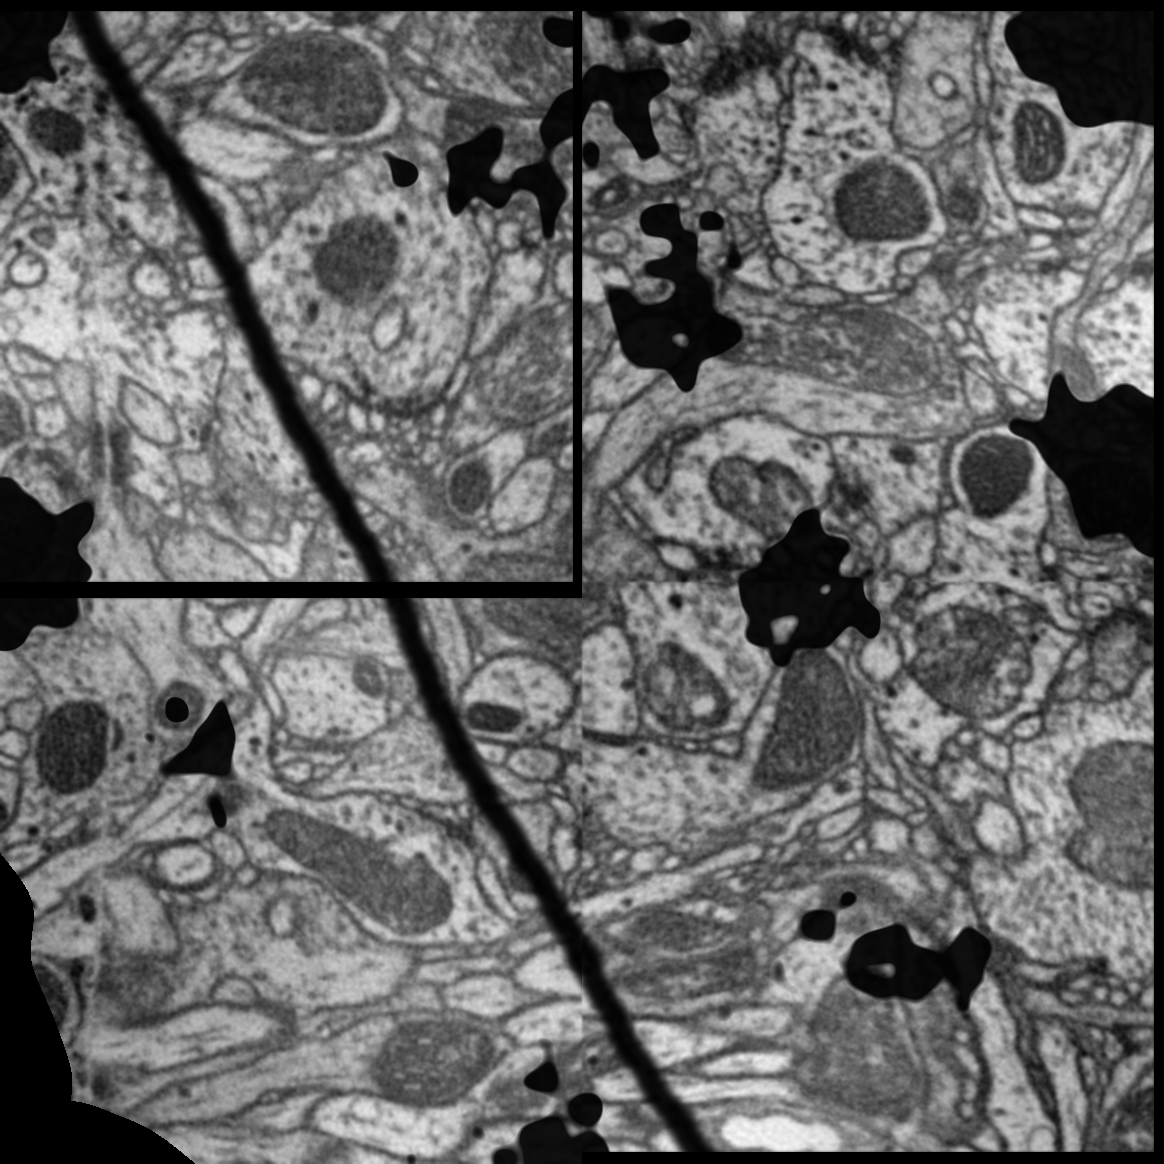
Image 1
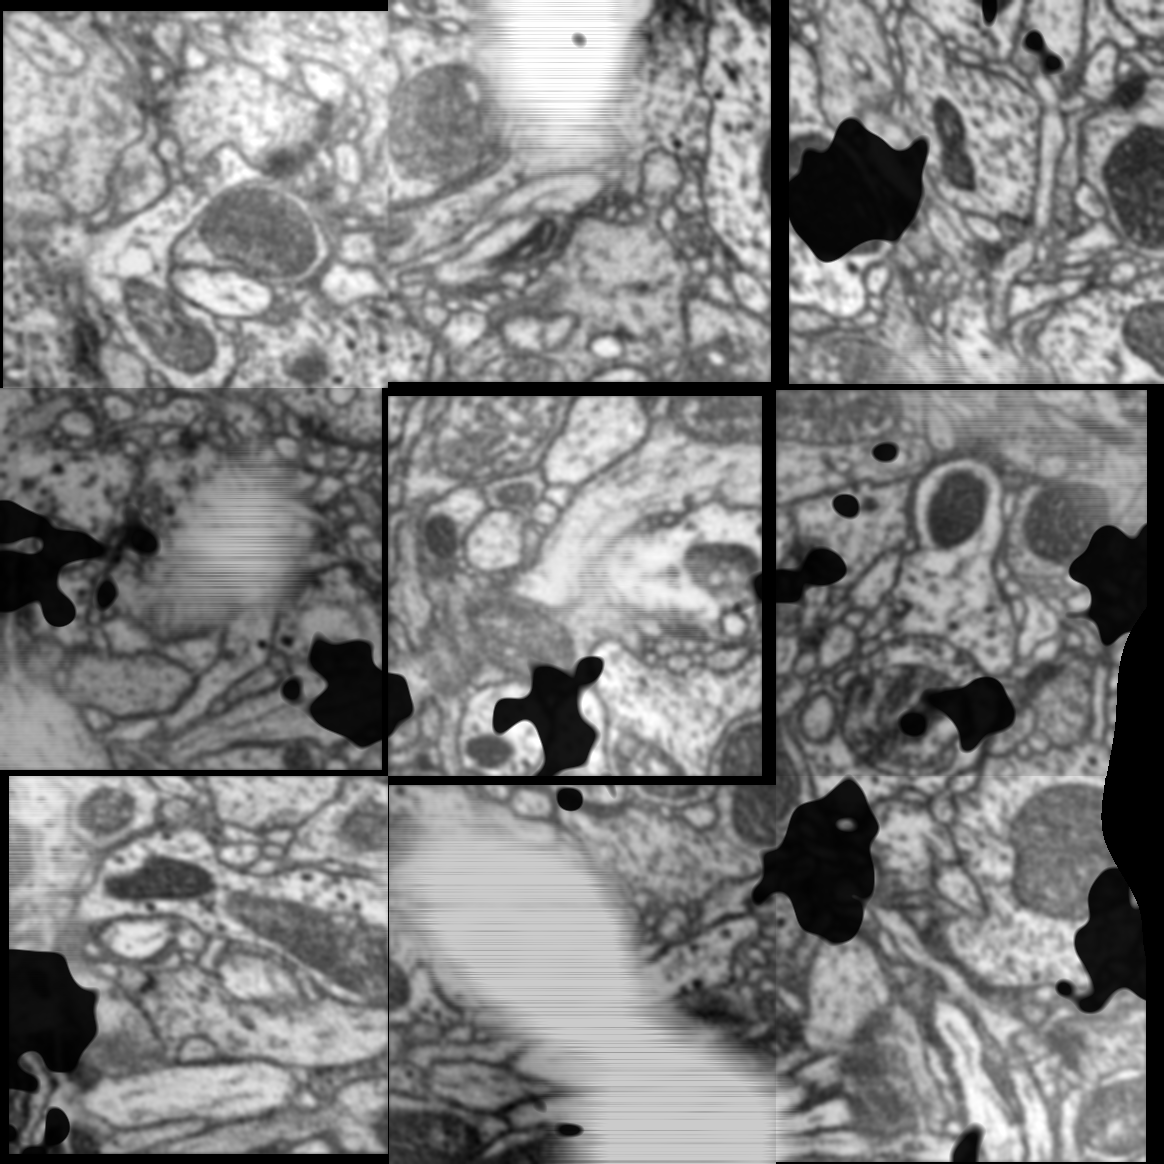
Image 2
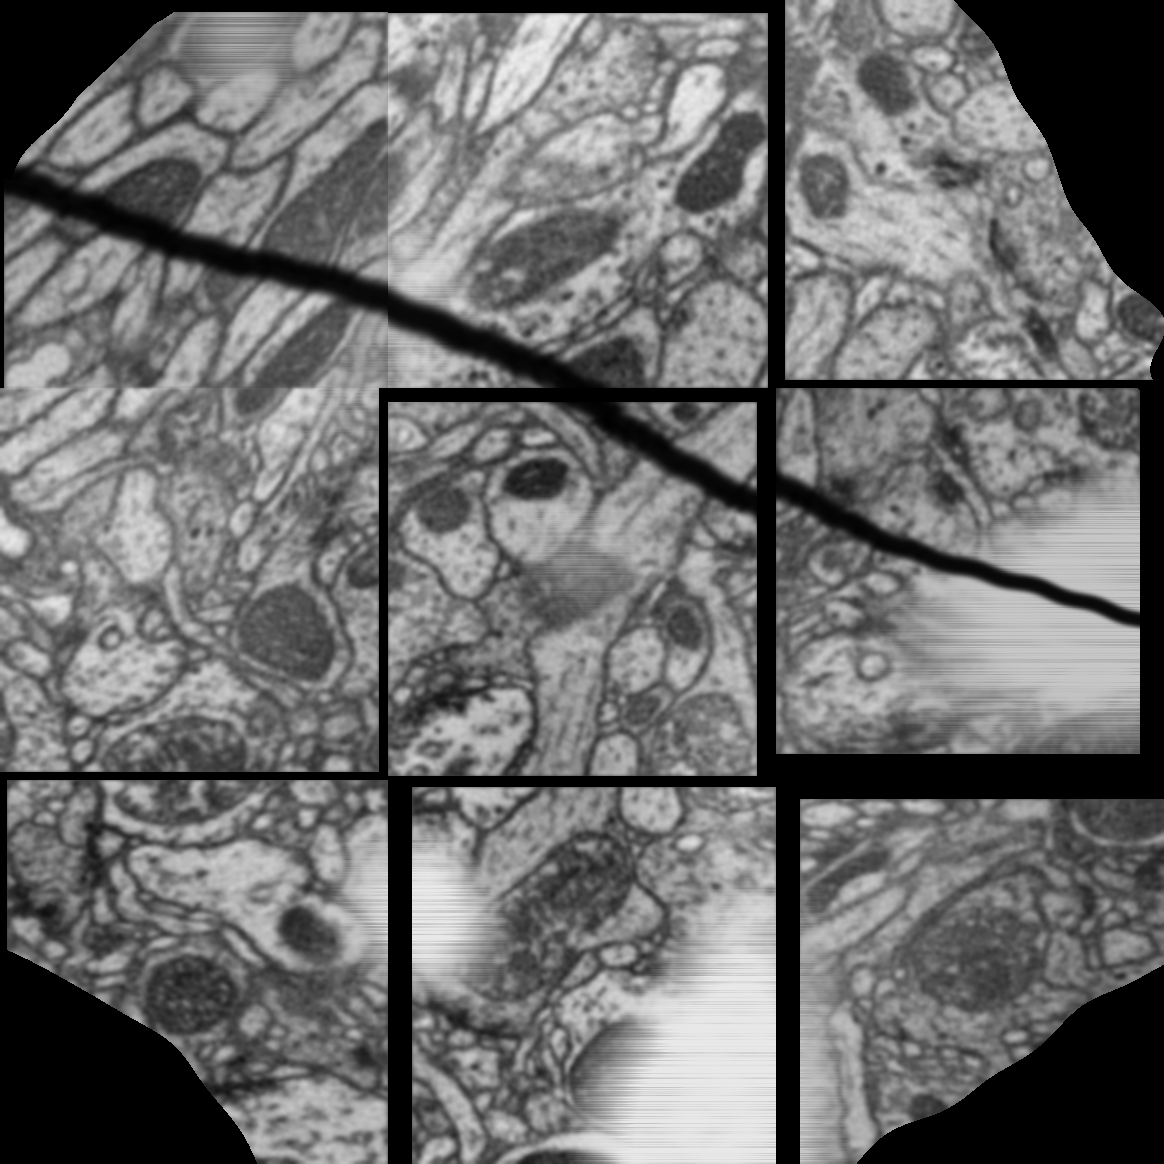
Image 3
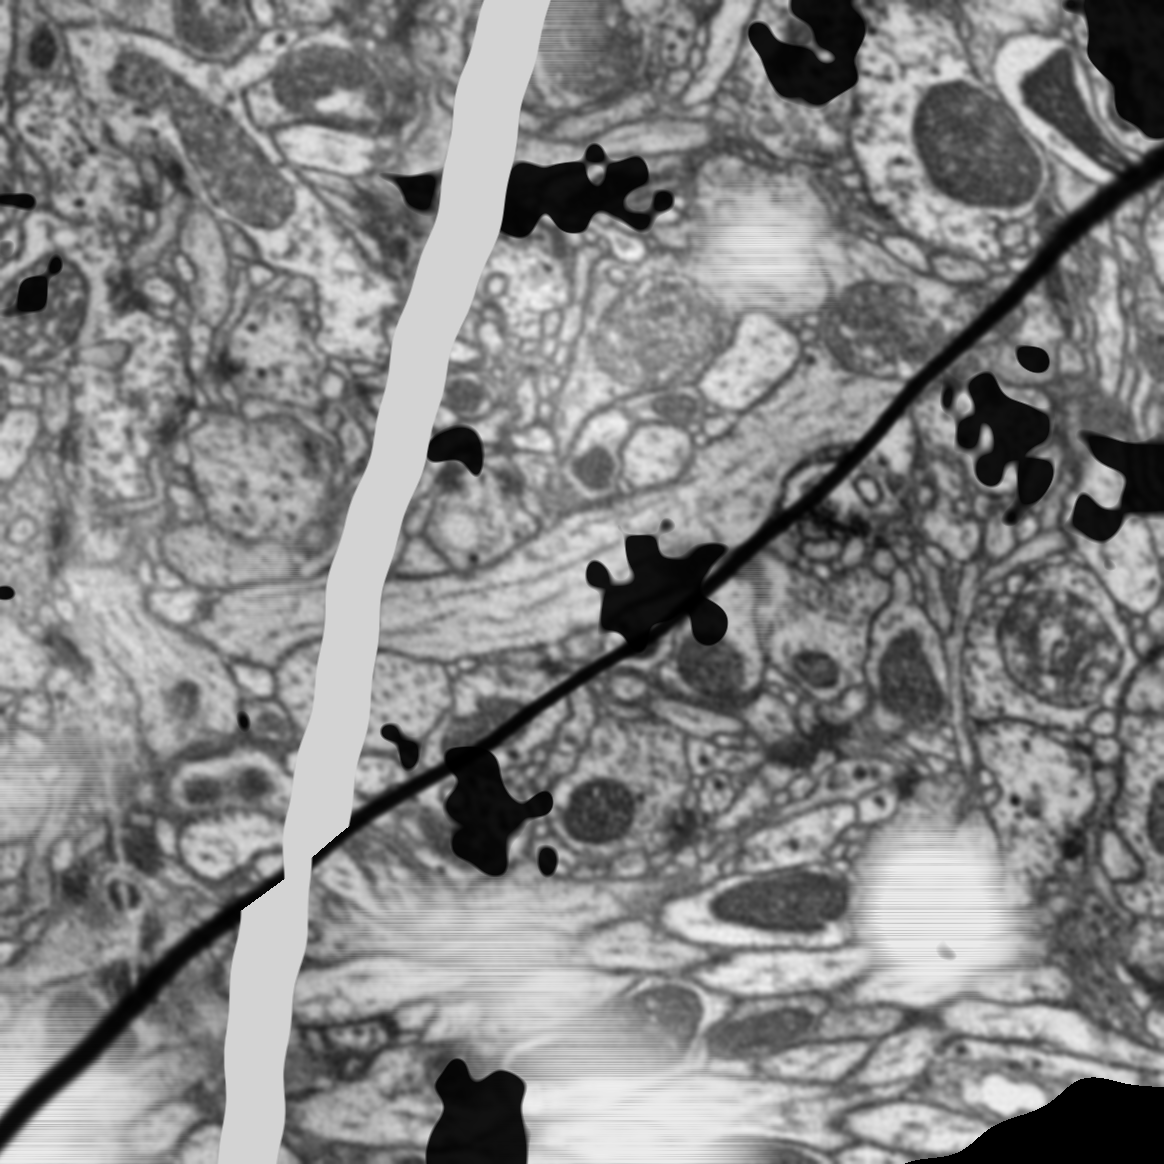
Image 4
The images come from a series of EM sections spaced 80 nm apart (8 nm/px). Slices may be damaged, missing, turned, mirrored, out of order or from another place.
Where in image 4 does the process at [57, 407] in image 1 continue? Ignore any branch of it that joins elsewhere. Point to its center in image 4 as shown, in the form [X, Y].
[7, 449]

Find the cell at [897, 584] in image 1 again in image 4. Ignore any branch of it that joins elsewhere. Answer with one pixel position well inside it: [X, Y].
[1000, 541]

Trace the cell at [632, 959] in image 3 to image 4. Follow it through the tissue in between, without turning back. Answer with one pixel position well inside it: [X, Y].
[908, 252]

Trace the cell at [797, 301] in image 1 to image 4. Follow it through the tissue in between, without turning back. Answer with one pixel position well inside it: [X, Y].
[952, 267]

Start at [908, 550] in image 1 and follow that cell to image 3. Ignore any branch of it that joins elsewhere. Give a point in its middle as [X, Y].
[323, 850]

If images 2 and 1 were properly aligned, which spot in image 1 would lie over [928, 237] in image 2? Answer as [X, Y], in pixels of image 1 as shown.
[984, 230]

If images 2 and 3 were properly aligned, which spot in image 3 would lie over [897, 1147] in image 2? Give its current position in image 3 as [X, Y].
[24, 397]

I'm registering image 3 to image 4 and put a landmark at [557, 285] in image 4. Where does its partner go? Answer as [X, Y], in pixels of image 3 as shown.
[814, 700]

